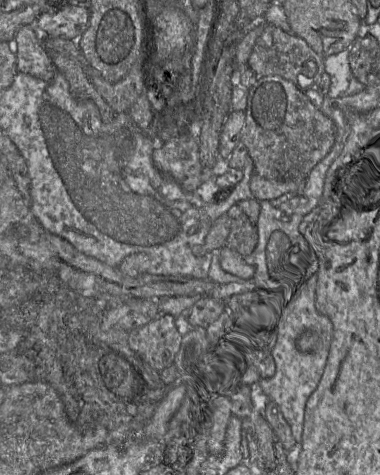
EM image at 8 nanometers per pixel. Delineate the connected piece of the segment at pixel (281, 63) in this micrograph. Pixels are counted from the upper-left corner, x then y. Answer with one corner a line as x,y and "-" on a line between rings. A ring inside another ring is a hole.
265,24
262,34
256,40
247,66
259,78
266,76
280,76
292,82
301,91
316,89
321,76
325,72
324,58
316,53
302,38
289,35
281,28

